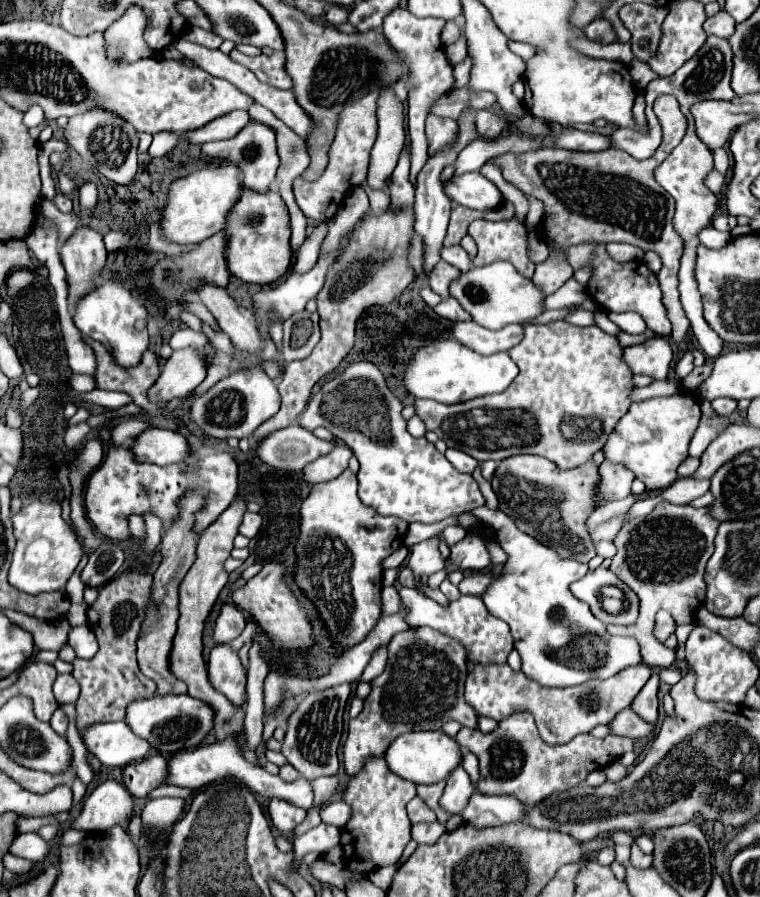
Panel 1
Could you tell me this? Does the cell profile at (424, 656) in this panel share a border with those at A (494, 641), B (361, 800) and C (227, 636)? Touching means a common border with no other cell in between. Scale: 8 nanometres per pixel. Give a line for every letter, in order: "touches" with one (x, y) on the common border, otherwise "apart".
A: touches (447, 637)
B: touches (364, 763)
C: apart

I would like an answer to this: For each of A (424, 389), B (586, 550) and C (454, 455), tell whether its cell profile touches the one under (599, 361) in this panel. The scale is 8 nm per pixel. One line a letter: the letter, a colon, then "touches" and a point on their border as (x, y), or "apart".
A: touches (477, 396)
B: touches (546, 458)
C: touches (465, 452)

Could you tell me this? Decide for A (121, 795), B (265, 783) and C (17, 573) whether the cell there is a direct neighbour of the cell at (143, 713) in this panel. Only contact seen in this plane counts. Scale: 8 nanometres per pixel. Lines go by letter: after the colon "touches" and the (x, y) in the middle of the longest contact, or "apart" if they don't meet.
A: apart
B: touches (188, 749)
C: apart

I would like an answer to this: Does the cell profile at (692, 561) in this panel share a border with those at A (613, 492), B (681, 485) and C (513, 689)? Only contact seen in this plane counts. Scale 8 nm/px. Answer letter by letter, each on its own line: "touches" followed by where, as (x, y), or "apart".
A: apart
B: touches (676, 504)
C: touches (648, 665)

